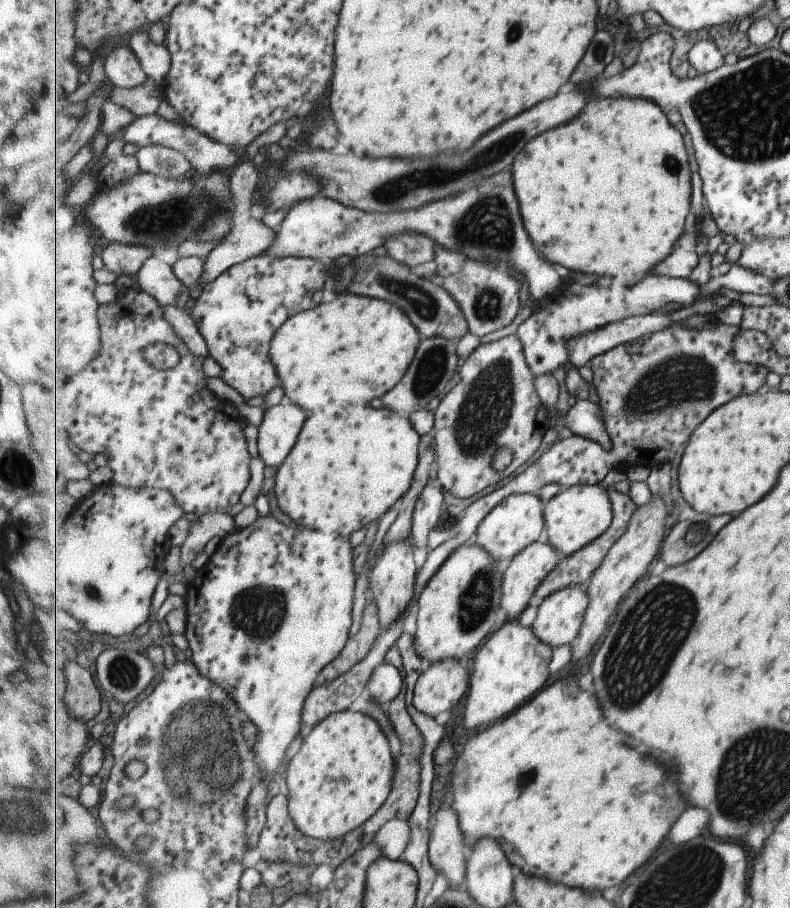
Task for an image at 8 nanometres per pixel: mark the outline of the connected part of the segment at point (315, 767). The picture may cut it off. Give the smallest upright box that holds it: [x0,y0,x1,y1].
[286,710,396,840]

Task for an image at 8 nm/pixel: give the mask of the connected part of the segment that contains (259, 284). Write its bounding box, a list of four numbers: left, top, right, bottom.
[191,255,328,400]

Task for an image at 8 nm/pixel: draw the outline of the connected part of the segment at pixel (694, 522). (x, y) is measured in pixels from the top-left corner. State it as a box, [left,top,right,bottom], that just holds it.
[662,513,733,566]

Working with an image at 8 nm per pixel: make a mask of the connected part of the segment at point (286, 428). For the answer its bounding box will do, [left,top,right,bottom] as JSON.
[257,399,307,468]

